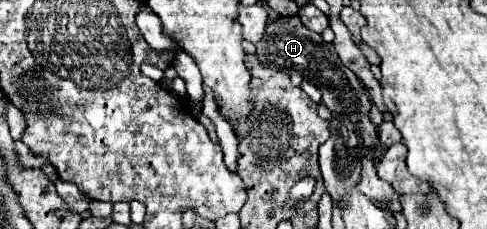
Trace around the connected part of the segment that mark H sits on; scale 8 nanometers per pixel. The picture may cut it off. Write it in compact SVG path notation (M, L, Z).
M279 17L277 21L269 23L265 37L257 43L257 57L263 65L271 69L301 73L305 81L311 81L323 93L323 105L331 111L333 119L331 137L319 147L321 177L333 205L343 209L345 193L349 193L349 189L359 181L363 153L369 153L369 149L379 141L373 123L369 121L371 103L367 99L365 87L353 75L353 71L341 63L341 59L333 51L333 45L325 43L315 31L305 29L299 17Z

